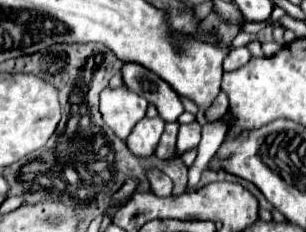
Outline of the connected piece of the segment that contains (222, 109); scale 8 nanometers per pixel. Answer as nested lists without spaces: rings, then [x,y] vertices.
[[[221,92],[217,98],[215,98],[215,102],[213,102],[213,106],[207,110],[207,118],[211,120],[213,116],[215,118],[223,118],[223,114],[229,110],[229,98],[227,98],[227,94],[225,92]]]

